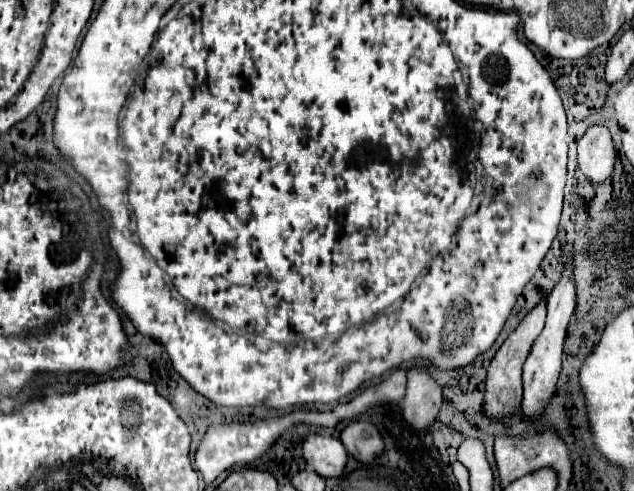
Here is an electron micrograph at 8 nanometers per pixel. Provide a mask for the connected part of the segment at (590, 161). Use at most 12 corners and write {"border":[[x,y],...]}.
{"border":[[608,128],[578,142],[578,168],[594,184],[610,178],[616,150]]}

